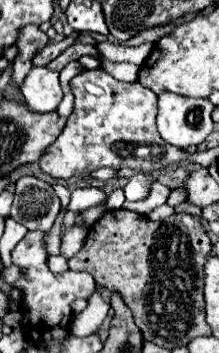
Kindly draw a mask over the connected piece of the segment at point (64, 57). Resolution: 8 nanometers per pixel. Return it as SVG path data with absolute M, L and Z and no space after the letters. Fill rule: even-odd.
M79 41L68 47L57 58L52 60L46 67L61 71L68 63L78 60L83 55L91 55L99 59L99 51L96 46L83 44Z

